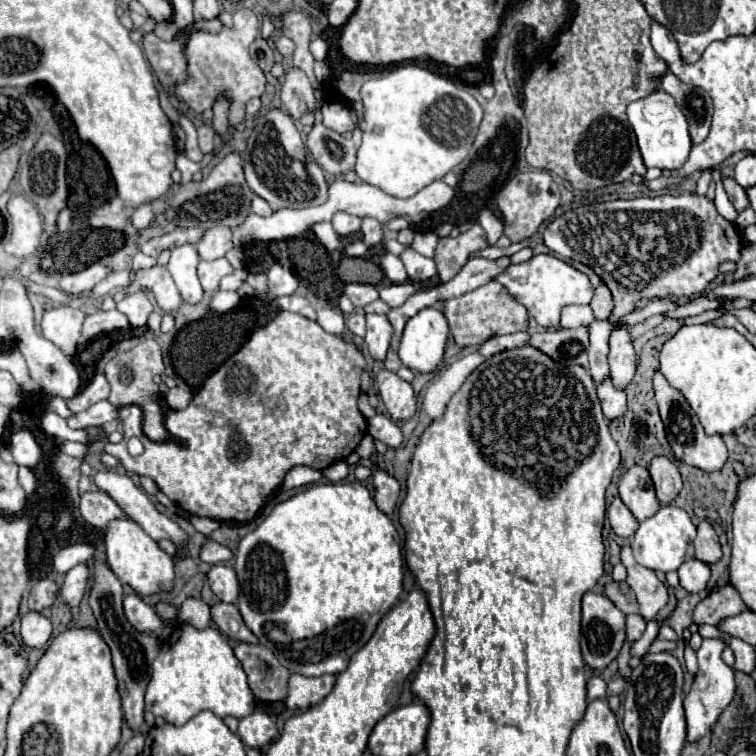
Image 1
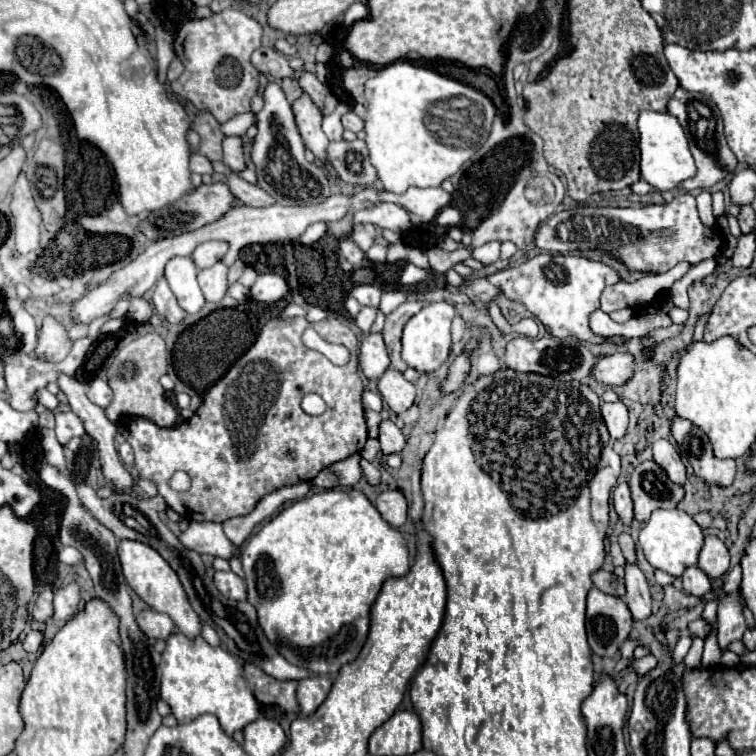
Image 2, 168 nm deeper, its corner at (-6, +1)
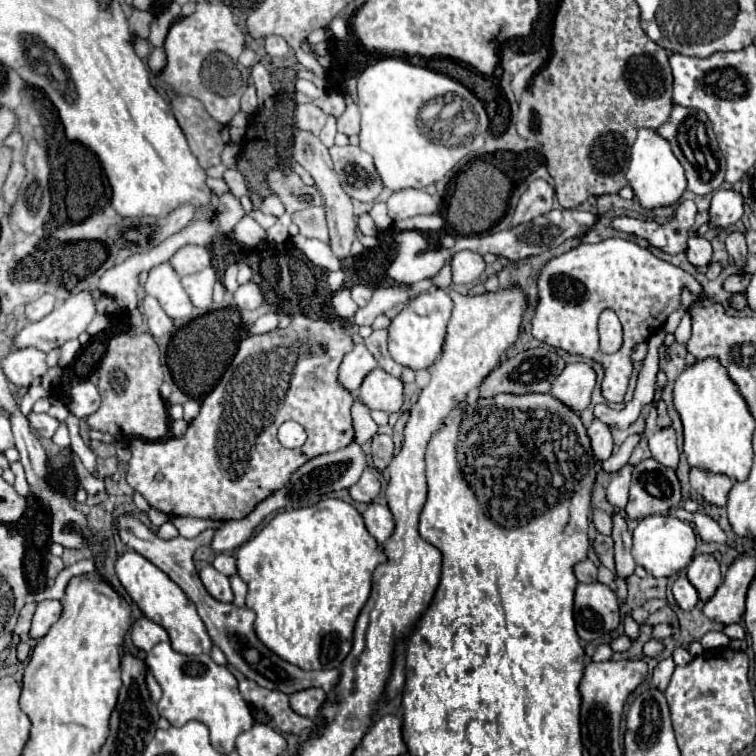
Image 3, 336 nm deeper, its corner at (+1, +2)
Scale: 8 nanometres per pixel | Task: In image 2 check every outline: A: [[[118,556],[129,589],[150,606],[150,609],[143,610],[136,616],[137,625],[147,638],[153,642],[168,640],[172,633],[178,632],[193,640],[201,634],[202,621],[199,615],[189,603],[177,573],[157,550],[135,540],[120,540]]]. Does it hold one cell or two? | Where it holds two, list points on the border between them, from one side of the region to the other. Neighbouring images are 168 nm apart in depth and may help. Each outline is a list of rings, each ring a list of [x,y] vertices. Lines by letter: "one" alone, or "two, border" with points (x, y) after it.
A: two, border (150, 609), (164, 613), (172, 621), (176, 631)

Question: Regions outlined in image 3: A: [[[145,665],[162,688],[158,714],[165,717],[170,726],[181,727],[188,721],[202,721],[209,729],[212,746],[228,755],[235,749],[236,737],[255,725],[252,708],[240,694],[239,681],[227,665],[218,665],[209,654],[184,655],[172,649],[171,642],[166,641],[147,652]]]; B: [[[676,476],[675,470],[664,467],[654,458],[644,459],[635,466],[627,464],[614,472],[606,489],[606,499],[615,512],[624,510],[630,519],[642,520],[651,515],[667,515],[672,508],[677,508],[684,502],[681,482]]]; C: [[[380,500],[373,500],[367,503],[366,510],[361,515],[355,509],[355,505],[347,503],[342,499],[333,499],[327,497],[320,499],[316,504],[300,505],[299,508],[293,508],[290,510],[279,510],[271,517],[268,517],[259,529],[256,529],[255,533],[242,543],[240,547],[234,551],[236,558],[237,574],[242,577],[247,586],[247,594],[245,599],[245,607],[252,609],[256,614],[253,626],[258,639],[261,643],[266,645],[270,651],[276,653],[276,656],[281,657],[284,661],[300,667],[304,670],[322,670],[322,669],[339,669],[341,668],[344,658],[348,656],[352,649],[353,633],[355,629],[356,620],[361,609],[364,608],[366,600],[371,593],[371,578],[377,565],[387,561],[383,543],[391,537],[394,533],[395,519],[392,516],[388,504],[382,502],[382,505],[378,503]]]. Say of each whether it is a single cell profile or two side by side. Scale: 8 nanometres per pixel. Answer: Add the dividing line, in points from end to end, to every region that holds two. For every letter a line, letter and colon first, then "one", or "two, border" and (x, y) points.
A: one
B: two, border (633, 466), (630, 474), (627, 503), (624, 509)
C: two, border (362, 515), (365, 528), (382, 546)

